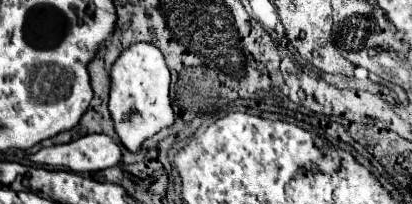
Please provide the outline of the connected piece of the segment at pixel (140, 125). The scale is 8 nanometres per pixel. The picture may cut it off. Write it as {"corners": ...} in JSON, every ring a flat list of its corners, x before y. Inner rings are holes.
{"corners":[[137,43,123,53,111,73,111,97,109,97,109,111,113,117,115,131,121,143,131,151,137,153,143,143,159,133,163,127,171,127,175,121,175,113,171,107,169,97,169,69,165,65,165,57,153,45]]}

